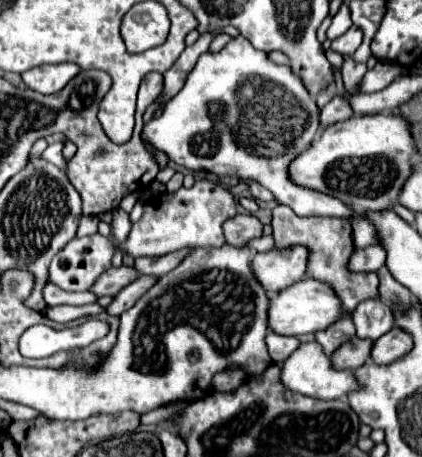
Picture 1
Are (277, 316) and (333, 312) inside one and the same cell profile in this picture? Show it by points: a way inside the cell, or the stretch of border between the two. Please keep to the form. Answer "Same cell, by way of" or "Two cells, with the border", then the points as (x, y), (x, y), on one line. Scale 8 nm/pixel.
Same cell, by way of (307, 306)

